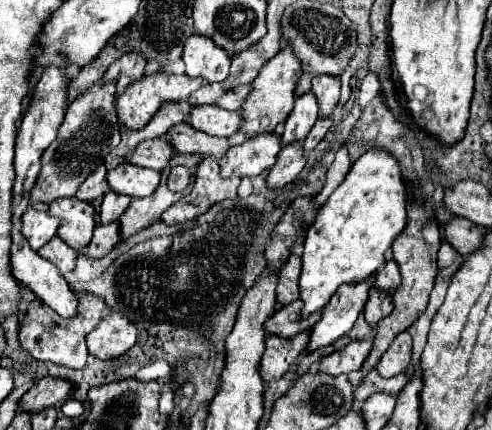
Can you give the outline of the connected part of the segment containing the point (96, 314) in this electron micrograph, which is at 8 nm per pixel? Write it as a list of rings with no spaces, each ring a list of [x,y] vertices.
[[[78,293],[80,305],[78,305],[78,317],[74,321],[62,319],[56,311],[52,311],[48,305],[38,303],[34,299],[26,305],[20,321],[20,345],[38,361],[52,361],[56,365],[64,365],[70,369],[82,369],[88,359],[88,349],[84,343],[84,337],[102,321],[102,309],[104,301],[98,297],[90,297],[88,293]]]

